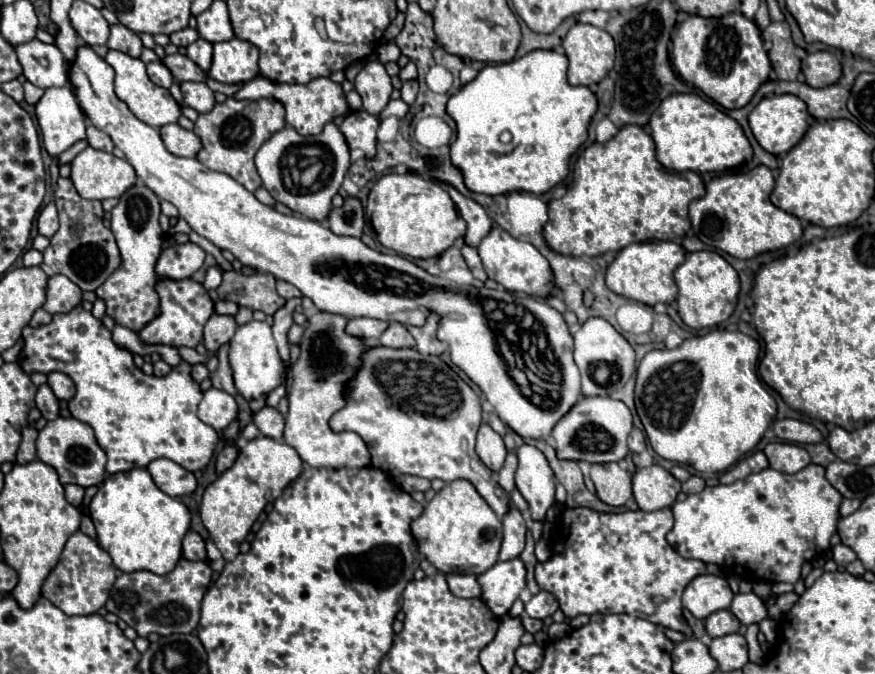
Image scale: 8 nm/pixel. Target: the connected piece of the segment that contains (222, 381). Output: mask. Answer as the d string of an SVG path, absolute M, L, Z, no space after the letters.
M228 345L220 347L218 359L220 359L220 365L218 365L216 373L210 377L212 387L222 389L222 391L226 391L230 395L236 395L236 387L234 387L234 381L232 381L232 371L230 371L230 365L228 365Z

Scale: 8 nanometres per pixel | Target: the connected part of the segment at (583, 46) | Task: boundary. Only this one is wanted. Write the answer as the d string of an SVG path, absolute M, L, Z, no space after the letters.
M576 23L568 31L562 45L570 61L570 85L588 87L600 83L614 67L614 39L604 29L586 23Z

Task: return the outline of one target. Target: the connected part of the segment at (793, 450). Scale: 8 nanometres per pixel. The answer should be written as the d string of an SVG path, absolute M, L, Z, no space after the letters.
M768 443L764 455L768 457L770 467L780 473L796 473L810 463L808 451L794 443Z

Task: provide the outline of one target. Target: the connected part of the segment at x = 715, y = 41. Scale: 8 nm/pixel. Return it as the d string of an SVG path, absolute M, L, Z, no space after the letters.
M728 13L720 19L690 15L676 27L670 57L682 81L698 87L706 97L724 109L738 109L748 105L758 87L768 81L772 69L760 37L760 29L742 13Z

